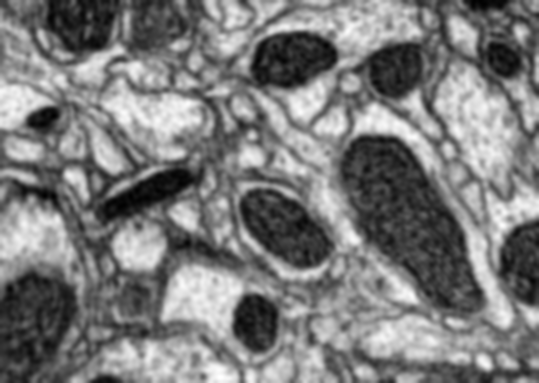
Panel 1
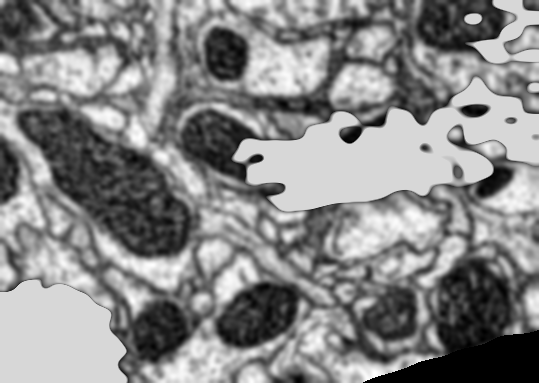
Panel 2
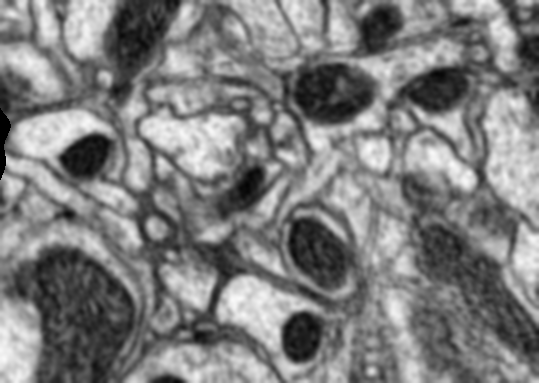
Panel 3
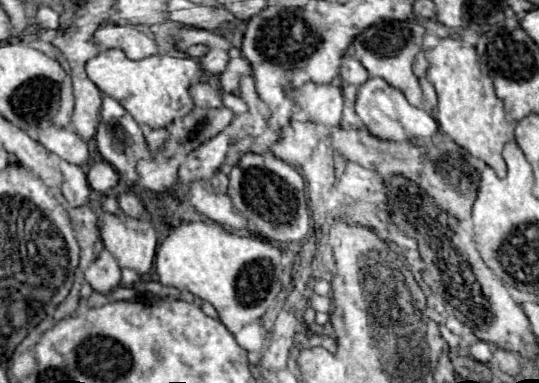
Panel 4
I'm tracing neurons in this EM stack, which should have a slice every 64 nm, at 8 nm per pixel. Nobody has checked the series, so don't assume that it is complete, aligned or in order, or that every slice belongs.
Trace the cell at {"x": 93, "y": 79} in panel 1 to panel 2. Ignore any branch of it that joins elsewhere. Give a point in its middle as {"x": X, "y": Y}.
{"x": 451, "y": 248}

